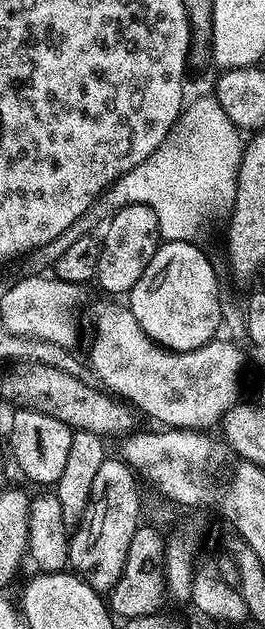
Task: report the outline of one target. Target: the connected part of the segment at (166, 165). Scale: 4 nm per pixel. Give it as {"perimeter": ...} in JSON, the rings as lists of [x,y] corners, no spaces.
{"perimeter":[[[216,99],[209,100],[200,102],[198,109],[187,108],[166,137],[165,143],[151,157],[132,167],[132,171],[120,175],[120,179],[112,182],[92,203],[92,207],[88,207],[88,211],[84,211],[76,223],[60,231],[52,243],[33,250],[28,257],[34,268],[31,270],[49,270],[60,259],[60,255],[68,251],[68,247],[74,246],[80,238],[101,230],[106,222],[124,211],[124,207],[152,207],[152,211],[156,211],[158,232],[163,242],[193,242],[194,236],[205,227],[206,221],[216,211],[226,213],[233,209],[244,137],[232,119],[224,115],[220,103]]]}

